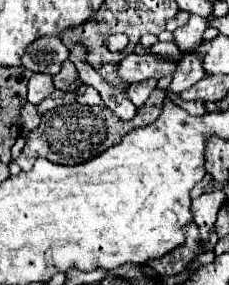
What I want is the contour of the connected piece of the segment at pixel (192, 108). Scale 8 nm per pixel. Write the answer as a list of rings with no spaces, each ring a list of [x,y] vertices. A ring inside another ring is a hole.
[[[169,94],[169,96],[173,96],[173,100],[177,100],[177,106],[181,106],[181,108],[185,108],[189,114],[195,114],[195,116],[203,116],[203,114],[207,114],[207,108],[205,108],[205,102],[201,102],[201,100],[193,100],[193,102],[185,102],[185,100],[181,100],[177,94]]]

